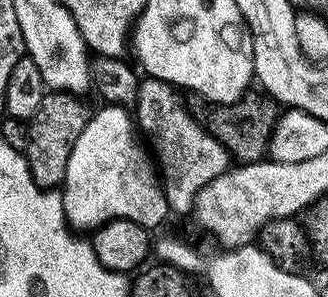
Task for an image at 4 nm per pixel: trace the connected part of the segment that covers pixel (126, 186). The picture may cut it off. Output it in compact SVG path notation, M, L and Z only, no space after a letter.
M101 105L98 111L90 114L83 133L79 133L79 141L75 141L71 149L71 161L67 161L65 181L60 188L65 219L74 232L89 233L113 219L130 219L143 228L153 229L165 218L170 218L171 212L165 190L161 188L158 168L143 143L141 148L140 142L142 140L135 130L134 116L124 106Z

